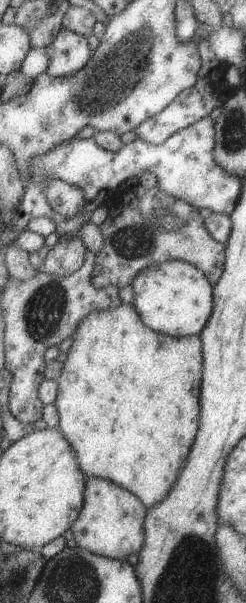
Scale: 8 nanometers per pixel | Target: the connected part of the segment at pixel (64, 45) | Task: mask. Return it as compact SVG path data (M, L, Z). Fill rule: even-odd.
M64 28L60 29L46 50L49 56L47 73L54 78L80 70L92 54L87 37Z

